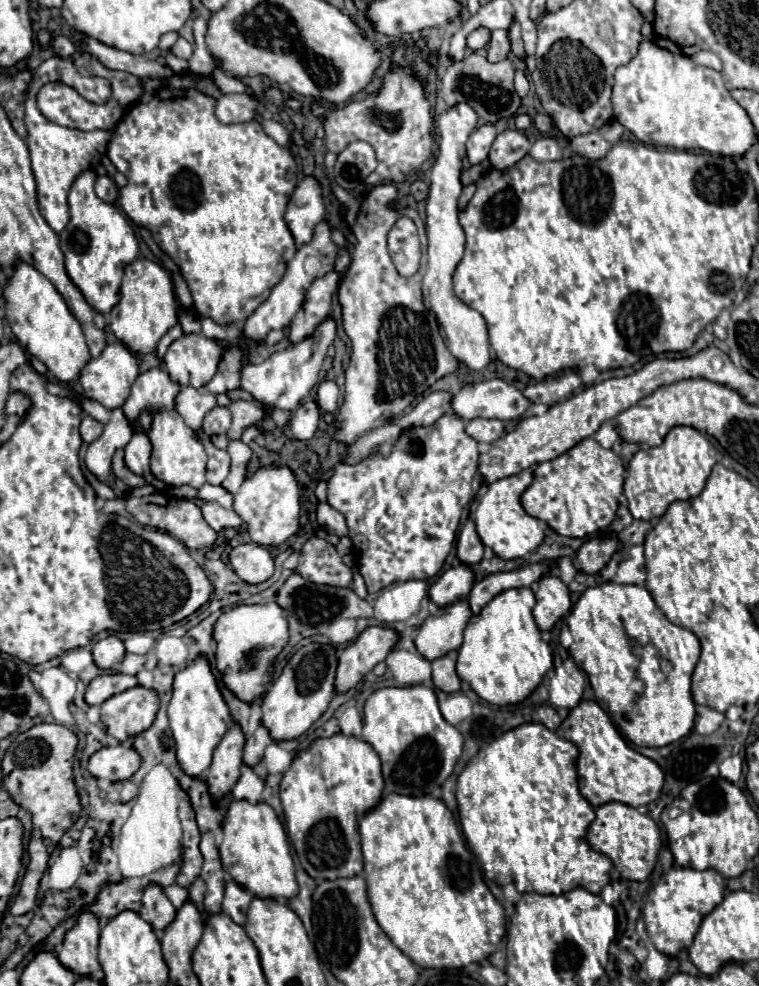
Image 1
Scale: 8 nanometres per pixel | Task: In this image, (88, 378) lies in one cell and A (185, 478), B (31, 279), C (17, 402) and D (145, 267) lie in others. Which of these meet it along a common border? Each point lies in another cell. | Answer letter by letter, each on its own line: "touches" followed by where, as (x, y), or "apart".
A: touches (130, 390)
B: touches (82, 369)
C: apart
D: touches (126, 347)

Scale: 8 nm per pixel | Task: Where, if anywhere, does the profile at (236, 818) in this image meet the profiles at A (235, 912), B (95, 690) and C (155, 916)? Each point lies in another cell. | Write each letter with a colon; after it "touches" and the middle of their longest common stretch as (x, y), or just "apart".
A: touches (242, 886)
B: apart
C: apart

